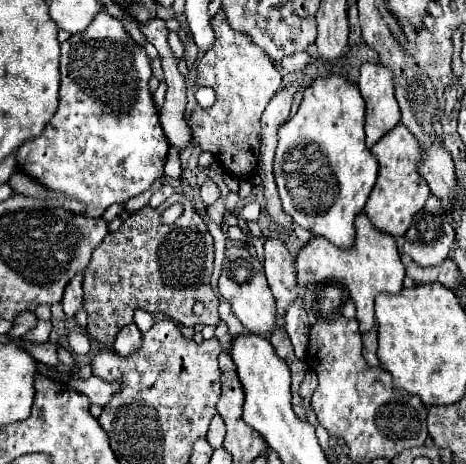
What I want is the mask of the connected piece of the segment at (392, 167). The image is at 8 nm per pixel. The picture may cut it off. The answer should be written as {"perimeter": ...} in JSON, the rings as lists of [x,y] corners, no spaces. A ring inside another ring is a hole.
{"perimeter":[[[399,123],[389,133],[385,133],[385,137],[377,141],[371,151],[379,161],[379,177],[363,211],[379,231],[385,231],[393,237],[405,235],[413,221],[413,215],[425,205],[431,195],[425,179],[417,171],[417,163],[421,161],[421,145],[415,135],[403,123]]]}

